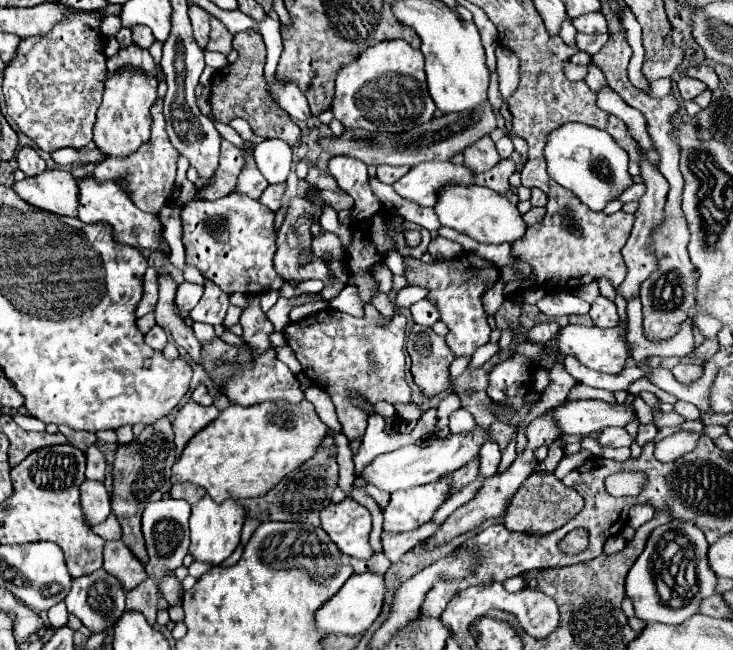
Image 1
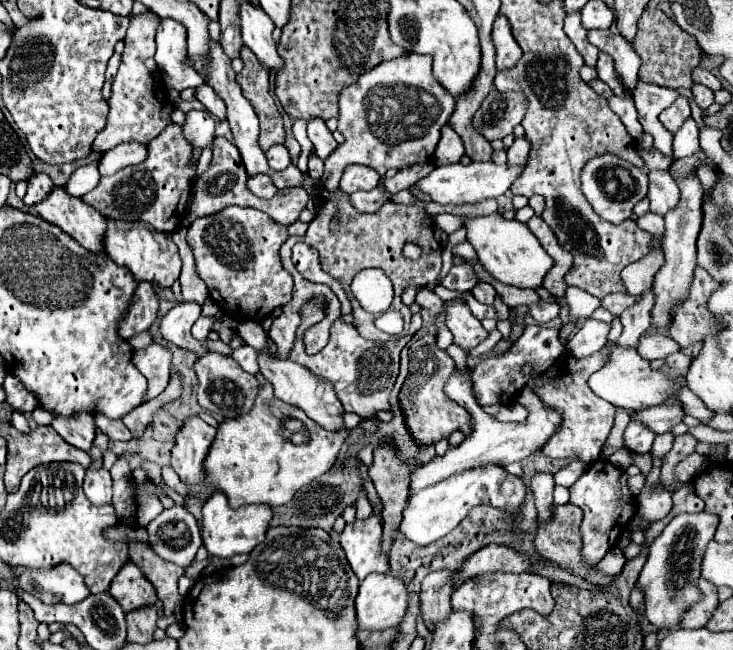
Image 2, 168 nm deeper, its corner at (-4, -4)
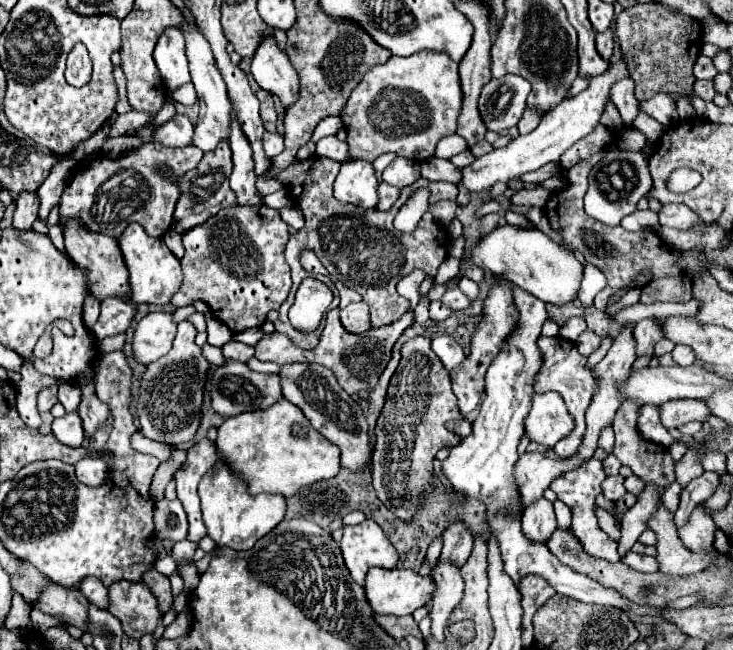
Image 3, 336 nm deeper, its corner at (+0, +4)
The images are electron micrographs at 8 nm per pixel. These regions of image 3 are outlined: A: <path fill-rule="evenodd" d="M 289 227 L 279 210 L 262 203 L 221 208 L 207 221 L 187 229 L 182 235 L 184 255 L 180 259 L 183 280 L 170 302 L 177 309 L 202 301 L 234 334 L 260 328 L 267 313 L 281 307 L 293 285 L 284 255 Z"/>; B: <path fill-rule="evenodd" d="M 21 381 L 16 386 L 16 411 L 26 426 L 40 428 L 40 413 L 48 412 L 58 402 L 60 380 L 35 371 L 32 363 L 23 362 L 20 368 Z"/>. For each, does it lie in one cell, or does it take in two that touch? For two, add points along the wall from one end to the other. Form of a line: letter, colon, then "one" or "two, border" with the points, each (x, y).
A: one
B: two, border (57, 385), (47, 384), (37, 393), (36, 408), (39, 413)

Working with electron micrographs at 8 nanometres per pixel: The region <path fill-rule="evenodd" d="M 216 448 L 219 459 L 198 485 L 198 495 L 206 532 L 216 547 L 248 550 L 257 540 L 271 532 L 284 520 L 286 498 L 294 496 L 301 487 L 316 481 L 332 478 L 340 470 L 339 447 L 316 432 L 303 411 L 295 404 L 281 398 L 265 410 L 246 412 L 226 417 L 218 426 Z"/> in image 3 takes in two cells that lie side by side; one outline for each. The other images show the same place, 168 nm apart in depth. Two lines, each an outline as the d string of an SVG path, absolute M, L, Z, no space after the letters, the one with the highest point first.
M283 397L265 410L226 417L223 424L218 426L216 440L214 441L218 457L224 461L224 464L229 467L237 479L245 481L250 496L268 493L280 494L285 499L290 498L301 487L332 478L340 470L339 447L335 447L335 444L329 442L320 432L316 432L303 411Z
M220 458L206 477L202 478L198 495L206 532L217 548L227 547L239 551L250 549L257 540L284 520L286 512L286 499L283 496L268 493L250 496L245 481L237 479Z

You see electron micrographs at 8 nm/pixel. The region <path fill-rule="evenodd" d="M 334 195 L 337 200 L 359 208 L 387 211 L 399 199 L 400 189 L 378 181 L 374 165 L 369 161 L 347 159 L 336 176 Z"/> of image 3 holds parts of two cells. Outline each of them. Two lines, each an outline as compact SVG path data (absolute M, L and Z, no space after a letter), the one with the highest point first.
M347 159L341 163L334 183L337 200L363 209L375 209L377 188L378 178L372 163L362 159Z
M378 181L378 201L377 205L375 205L376 210L387 211L387 209L393 206L393 203L399 199L400 189L397 189L395 186L391 186L391 184L387 184L384 181Z

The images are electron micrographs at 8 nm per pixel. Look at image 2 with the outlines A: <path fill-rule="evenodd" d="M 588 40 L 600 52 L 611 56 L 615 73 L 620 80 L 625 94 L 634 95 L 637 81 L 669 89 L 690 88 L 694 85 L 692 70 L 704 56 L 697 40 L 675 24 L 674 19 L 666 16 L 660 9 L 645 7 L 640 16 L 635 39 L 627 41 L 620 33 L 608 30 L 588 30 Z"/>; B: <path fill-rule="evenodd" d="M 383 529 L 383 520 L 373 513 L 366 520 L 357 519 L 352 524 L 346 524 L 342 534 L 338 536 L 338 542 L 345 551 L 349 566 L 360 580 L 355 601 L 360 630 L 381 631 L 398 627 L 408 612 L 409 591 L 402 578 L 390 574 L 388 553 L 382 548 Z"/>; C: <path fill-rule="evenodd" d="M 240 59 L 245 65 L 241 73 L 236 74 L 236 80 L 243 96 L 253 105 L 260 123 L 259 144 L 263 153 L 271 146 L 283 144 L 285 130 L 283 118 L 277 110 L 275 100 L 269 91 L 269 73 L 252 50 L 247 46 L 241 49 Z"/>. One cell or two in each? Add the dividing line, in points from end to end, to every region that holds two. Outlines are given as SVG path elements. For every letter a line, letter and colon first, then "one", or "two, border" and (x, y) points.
A: two, border (630, 41), (632, 50), (640, 60), (637, 71), (640, 78)
B: two, border (389, 573), (371, 572), (360, 581)
C: one

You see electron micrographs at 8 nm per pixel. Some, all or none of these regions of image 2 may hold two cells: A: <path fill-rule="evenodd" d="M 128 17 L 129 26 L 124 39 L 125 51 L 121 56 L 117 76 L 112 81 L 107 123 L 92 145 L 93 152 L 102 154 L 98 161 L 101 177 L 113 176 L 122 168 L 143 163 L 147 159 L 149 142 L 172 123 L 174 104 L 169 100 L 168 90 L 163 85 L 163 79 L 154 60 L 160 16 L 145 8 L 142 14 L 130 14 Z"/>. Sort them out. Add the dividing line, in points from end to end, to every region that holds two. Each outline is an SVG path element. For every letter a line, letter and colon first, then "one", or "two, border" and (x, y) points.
A: two, border (147, 145), (135, 141), (123, 142), (107, 149), (102, 154)

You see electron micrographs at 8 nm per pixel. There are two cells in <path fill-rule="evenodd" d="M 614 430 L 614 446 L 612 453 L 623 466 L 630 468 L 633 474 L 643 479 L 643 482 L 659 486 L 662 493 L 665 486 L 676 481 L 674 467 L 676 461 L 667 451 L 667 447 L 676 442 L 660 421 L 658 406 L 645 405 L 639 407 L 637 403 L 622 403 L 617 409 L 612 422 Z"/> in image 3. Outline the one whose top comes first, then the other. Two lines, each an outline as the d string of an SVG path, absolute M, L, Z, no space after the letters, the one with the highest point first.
M622 403L614 416L612 427L614 430L614 446L612 453L623 466L630 468L633 474L643 479L643 482L653 483L659 486L659 493L662 493L665 486L671 485L676 481L674 467L676 461L667 451L667 447L662 444L651 443L644 440L637 430L636 421L639 414L639 405L637 403Z
M645 405L640 407L636 427L640 432L640 436L644 440L651 441L651 443L669 447L676 442L675 438L669 433L668 428L661 424L658 406Z

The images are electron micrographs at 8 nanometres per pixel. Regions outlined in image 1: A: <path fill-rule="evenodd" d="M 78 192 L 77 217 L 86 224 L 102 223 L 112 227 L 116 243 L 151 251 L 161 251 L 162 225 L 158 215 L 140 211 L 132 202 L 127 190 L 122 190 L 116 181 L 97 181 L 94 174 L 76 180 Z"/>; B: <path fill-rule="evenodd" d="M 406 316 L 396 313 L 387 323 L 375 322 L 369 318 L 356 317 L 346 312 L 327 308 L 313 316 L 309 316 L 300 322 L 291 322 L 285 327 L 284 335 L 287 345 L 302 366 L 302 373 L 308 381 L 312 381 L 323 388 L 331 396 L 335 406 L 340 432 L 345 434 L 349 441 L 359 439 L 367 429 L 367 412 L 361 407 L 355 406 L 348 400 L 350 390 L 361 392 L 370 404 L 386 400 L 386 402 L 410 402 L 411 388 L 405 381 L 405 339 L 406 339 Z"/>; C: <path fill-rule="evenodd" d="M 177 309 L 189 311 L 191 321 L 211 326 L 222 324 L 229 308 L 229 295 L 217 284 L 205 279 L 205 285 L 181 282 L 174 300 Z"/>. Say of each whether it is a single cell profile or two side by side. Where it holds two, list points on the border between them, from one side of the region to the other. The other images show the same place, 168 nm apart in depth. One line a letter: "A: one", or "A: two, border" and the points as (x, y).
A: one
B: one
C: two, border (204, 286), (202, 295), (189, 311)

